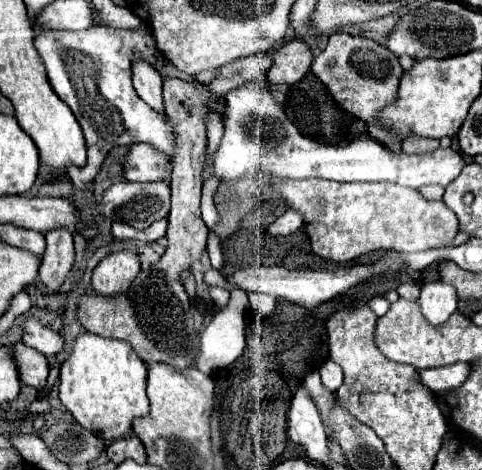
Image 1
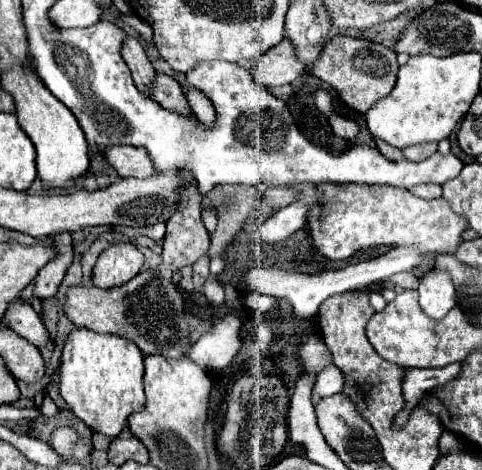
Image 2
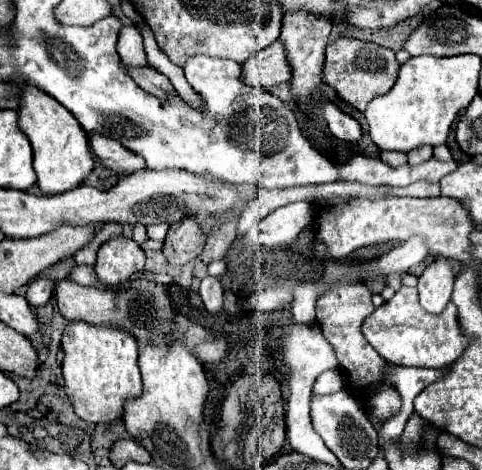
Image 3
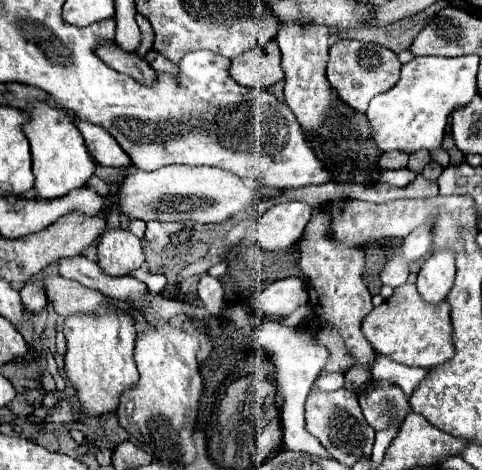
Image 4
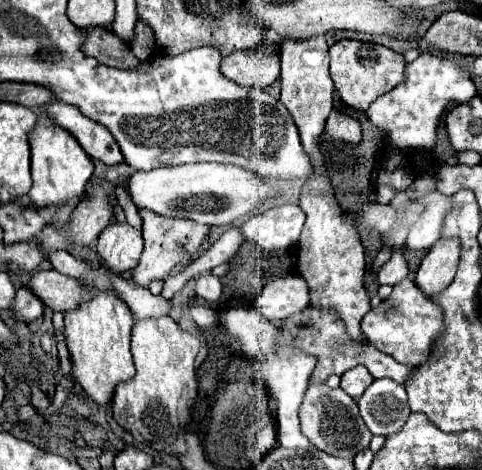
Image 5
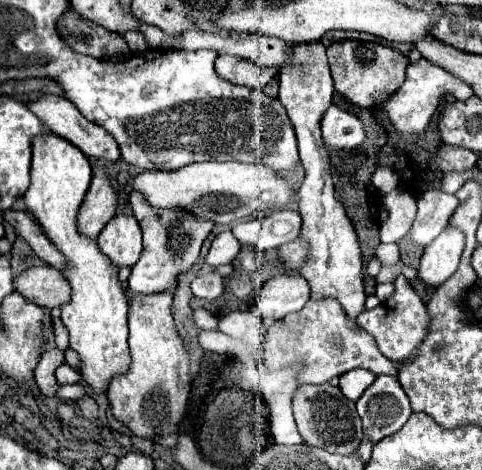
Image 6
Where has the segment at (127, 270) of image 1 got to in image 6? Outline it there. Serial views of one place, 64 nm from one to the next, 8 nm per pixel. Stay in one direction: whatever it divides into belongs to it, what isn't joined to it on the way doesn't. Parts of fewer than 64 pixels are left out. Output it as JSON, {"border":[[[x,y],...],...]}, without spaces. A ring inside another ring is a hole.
{"border":[[[114,216],[98,234],[100,250],[116,266],[134,266],[142,252],[142,230],[134,216]]]}

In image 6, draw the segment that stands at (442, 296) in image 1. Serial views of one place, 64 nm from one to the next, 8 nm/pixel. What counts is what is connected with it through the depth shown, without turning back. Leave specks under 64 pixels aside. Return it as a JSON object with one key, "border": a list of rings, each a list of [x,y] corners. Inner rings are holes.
{"border":[[[450,224],[432,240],[422,254],[418,278],[432,288],[442,286],[458,268],[464,250],[464,234]]]}

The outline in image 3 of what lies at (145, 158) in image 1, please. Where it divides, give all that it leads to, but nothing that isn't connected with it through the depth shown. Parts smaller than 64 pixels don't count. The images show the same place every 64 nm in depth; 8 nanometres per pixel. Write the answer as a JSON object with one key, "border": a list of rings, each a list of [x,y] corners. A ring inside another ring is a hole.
{"border":[[[88,132],[88,142],[90,142],[90,148],[96,154],[96,158],[106,168],[110,168],[118,174],[130,174],[130,172],[144,168],[144,160],[140,156],[132,154],[130,150],[126,150],[124,146],[120,146],[118,140],[106,138],[100,132]]]}

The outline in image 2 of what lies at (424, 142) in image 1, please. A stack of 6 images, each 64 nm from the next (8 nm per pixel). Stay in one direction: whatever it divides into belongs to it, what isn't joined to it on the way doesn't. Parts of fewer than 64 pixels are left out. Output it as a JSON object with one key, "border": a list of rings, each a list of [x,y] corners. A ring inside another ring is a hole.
{"border":[[[430,142],[430,144],[418,144],[418,146],[410,146],[410,148],[404,148],[402,150],[404,156],[412,162],[420,162],[420,160],[426,160],[428,156],[432,156],[436,152],[436,144]]]}

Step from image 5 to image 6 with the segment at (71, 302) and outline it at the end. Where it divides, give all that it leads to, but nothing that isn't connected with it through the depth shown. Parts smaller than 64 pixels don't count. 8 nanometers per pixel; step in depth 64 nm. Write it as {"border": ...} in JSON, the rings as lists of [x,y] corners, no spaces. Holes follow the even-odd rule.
{"border":[[[30,266],[14,278],[14,292],[20,292],[28,302],[56,308],[70,300],[70,284],[60,270],[52,266]]]}

